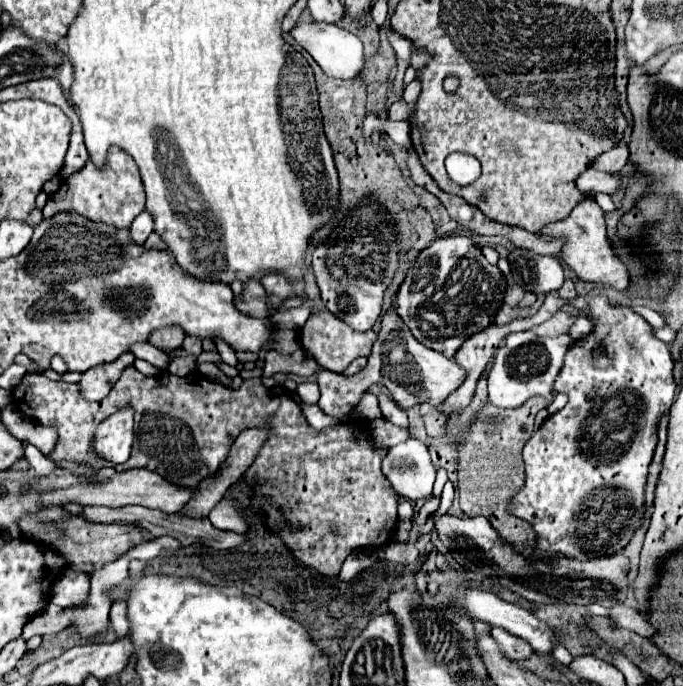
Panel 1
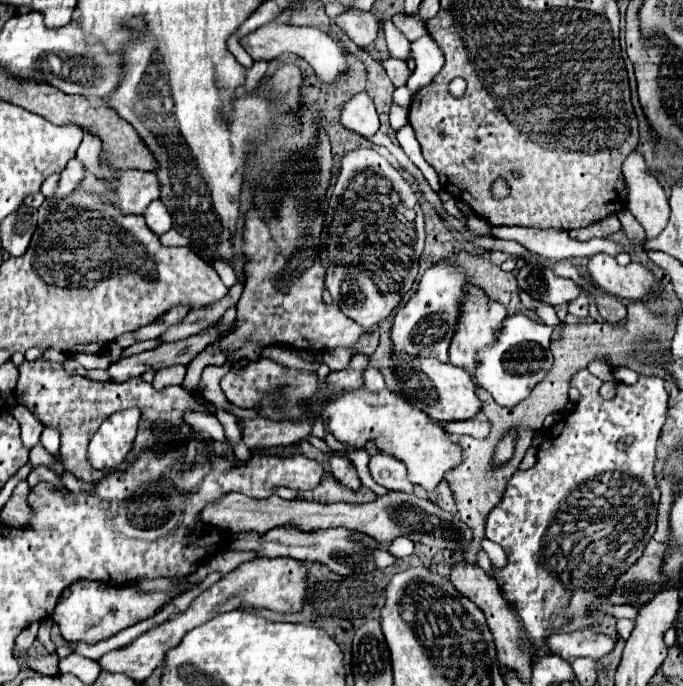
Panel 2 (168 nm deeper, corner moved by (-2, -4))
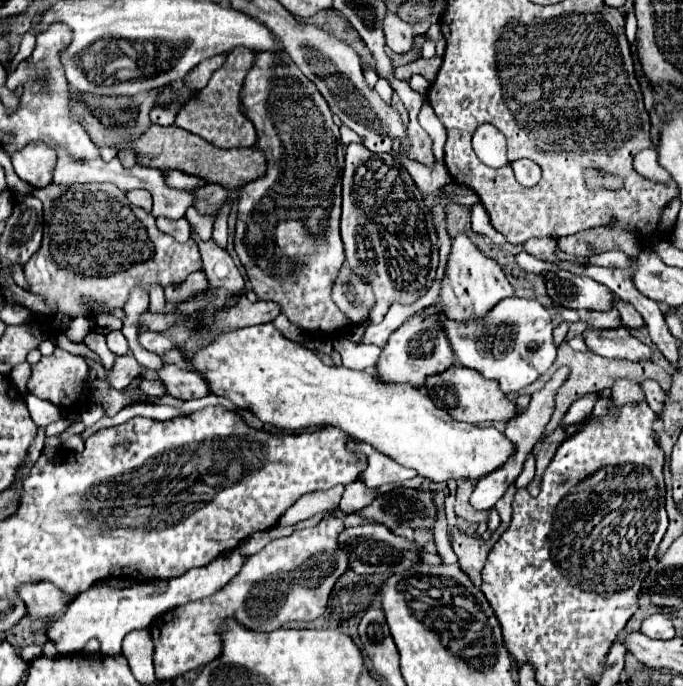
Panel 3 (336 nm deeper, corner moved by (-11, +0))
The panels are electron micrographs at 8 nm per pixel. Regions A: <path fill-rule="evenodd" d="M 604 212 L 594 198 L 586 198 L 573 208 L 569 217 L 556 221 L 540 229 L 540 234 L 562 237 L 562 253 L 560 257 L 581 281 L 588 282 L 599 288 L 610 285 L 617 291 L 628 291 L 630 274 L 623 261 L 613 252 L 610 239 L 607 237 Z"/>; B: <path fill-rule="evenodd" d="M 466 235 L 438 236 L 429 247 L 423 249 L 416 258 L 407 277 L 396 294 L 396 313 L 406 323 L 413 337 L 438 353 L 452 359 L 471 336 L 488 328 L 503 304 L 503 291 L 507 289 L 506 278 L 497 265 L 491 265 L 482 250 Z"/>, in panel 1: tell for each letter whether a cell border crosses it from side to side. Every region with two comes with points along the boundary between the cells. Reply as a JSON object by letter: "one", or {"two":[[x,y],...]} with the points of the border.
{"A":"one","B":"one"}

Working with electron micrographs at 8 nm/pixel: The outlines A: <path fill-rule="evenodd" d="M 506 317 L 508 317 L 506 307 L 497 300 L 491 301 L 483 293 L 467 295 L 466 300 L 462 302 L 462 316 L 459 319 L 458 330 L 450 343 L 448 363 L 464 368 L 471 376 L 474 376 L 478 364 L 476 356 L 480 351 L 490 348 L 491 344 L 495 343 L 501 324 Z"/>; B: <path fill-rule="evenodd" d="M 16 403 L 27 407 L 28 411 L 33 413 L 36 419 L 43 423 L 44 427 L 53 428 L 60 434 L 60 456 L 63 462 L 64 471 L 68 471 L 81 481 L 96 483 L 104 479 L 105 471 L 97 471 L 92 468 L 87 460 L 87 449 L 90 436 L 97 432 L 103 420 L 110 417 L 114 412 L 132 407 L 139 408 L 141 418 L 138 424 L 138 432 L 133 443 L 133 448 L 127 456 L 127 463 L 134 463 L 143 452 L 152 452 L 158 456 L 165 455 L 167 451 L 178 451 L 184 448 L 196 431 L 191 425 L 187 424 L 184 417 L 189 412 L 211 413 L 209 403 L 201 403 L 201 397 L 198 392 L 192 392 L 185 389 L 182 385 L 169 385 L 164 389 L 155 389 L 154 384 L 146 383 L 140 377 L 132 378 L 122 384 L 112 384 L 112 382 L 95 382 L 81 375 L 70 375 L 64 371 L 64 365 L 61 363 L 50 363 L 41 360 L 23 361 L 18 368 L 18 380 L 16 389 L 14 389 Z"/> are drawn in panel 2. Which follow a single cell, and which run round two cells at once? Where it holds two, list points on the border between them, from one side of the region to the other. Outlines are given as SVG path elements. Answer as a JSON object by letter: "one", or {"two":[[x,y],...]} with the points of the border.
{"A":"one","B":"one"}

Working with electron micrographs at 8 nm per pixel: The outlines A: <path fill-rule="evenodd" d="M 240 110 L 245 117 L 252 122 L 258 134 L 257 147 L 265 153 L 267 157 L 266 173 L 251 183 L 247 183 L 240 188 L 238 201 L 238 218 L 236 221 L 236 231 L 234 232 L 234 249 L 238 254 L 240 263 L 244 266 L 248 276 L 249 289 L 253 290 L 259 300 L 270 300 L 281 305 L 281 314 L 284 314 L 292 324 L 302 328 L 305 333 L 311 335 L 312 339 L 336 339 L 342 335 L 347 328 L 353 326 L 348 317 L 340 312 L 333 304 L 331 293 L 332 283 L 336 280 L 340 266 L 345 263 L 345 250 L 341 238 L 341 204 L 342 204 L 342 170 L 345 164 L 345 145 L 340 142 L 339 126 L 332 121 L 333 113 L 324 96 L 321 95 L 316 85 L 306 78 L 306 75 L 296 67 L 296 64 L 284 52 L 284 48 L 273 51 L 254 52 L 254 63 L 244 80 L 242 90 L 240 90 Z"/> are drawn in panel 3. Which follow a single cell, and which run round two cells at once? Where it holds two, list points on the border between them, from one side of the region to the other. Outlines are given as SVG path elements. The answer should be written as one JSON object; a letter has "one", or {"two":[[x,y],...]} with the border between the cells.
{"A":"one"}

